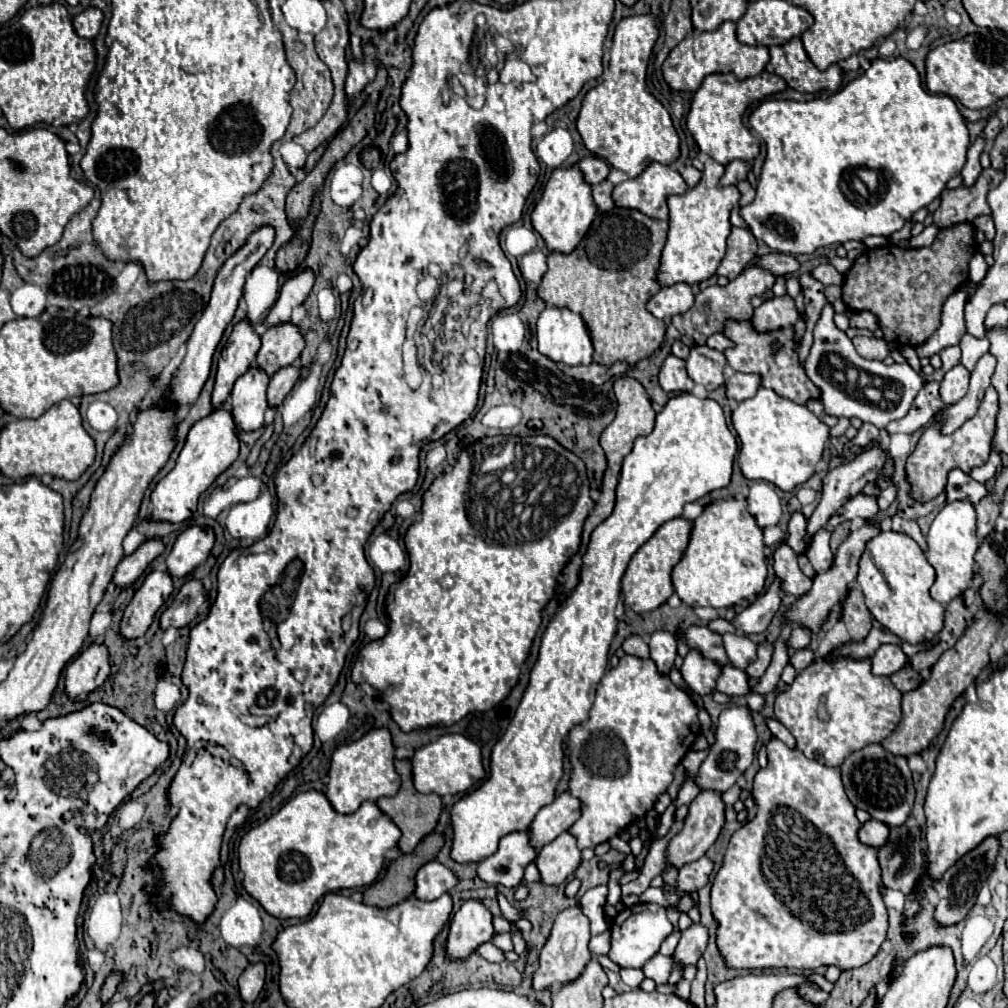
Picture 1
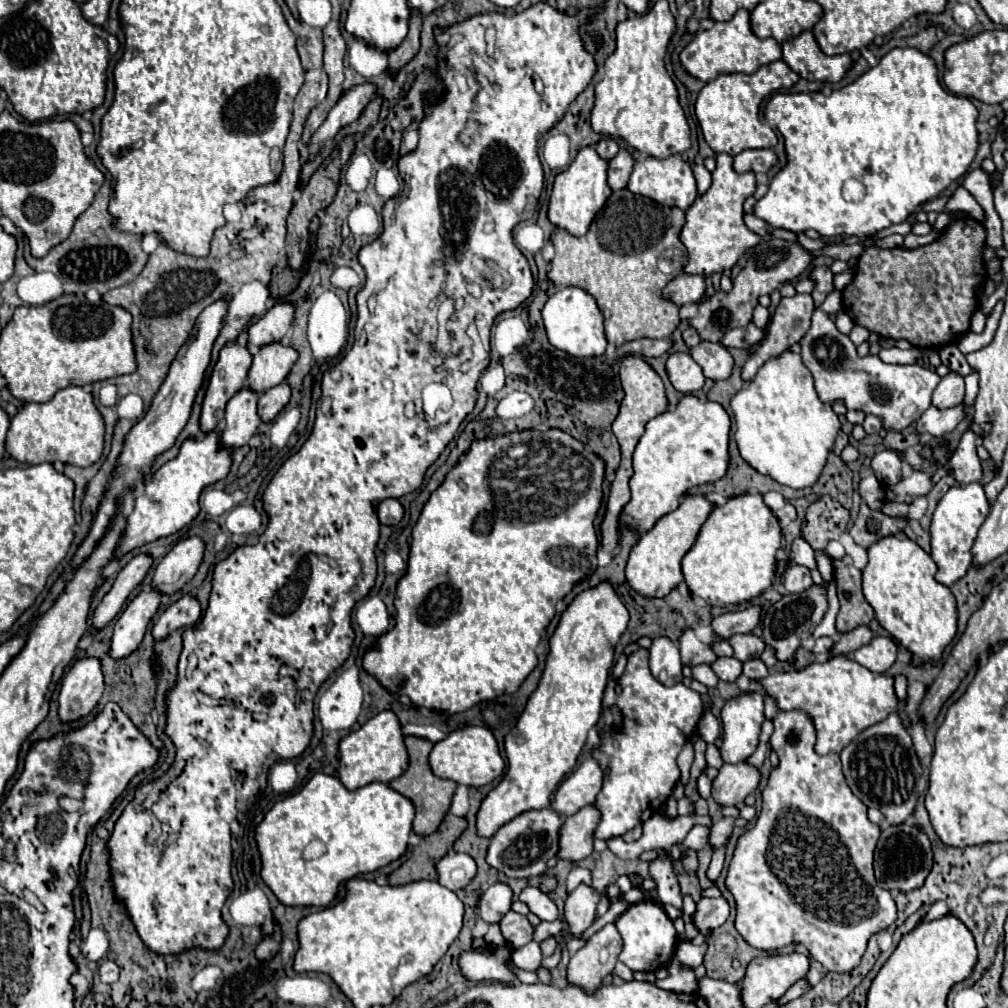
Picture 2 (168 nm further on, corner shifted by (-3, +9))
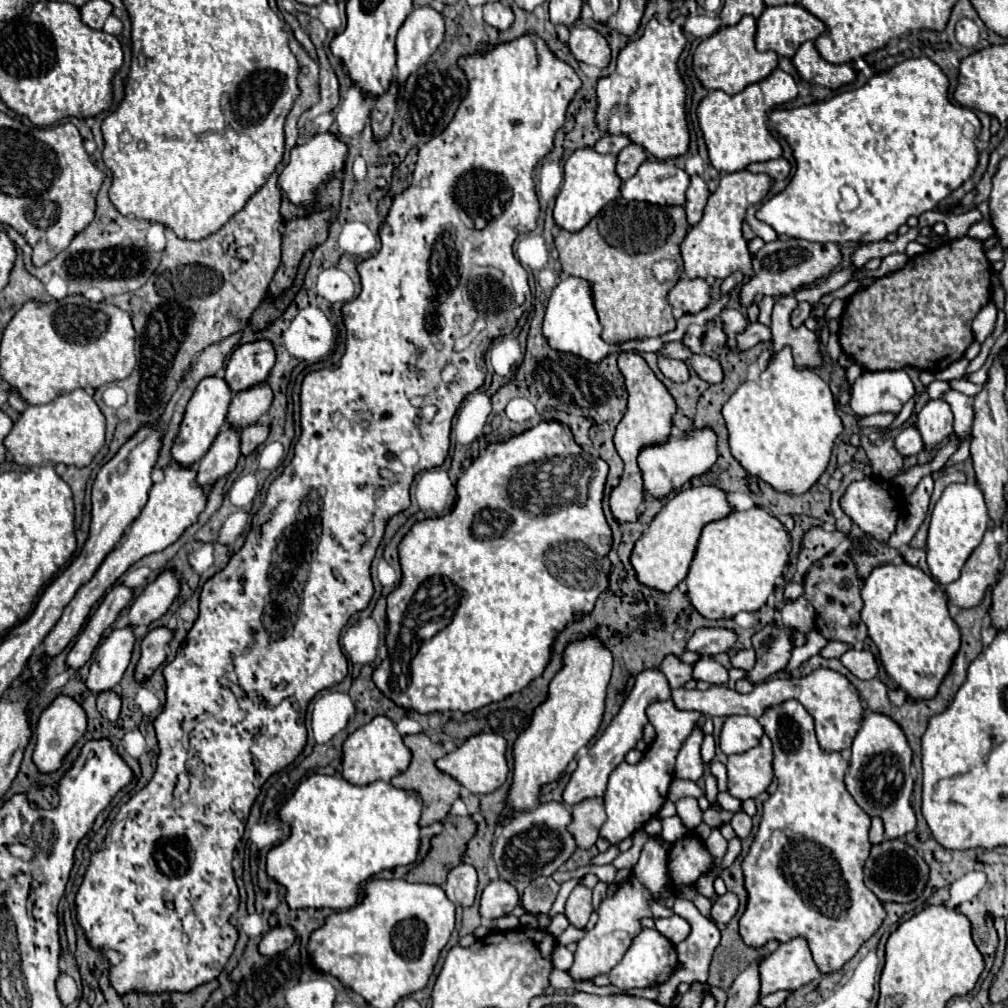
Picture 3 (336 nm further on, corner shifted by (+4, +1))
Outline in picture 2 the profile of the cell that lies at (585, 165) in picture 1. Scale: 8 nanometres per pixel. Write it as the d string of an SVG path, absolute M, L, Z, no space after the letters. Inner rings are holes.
M602 138L602 140L596 144L596 152L598 152L602 158L606 158L606 160L612 160L612 158L618 154L618 150L620 150L620 146L618 146L618 142L616 142L614 138Z

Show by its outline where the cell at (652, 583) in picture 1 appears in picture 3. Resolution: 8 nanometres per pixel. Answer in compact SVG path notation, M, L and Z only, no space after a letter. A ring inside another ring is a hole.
M699 486L699 488L677 492L665 504L665 508L651 520L649 528L637 540L631 552L631 564L637 582L659 592L671 592L687 576L703 526L713 520L725 518L729 512L731 506L727 504L725 492L715 486Z

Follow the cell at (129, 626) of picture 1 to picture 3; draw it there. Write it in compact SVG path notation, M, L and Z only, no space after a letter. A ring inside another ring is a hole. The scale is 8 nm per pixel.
M127 624L125 628L115 628L95 652L87 678L87 688L93 692L103 692L119 684L129 666L133 644L135 634L131 624Z

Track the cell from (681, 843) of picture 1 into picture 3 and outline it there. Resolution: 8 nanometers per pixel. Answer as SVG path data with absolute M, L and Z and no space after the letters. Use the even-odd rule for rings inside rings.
M767 734L759 744L739 756L729 756L727 762L727 792L737 800L755 798L767 790L773 778L771 740Z

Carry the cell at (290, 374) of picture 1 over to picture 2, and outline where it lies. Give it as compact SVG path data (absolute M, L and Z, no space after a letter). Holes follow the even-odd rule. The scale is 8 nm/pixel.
M286 382L270 388L258 398L258 412L262 422L272 422L288 404L290 400L290 386Z

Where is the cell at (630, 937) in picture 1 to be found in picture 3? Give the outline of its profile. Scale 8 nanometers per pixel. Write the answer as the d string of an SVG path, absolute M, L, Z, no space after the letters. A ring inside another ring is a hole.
M641 928L641 932L633 938L629 950L625 952L623 960L609 972L609 980L617 988L649 988L665 982L675 972L675 968L677 968L675 944L655 928Z

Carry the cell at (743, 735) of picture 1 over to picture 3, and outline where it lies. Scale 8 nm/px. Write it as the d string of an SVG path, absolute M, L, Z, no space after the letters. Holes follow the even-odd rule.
M727 716L721 738L719 738L719 748L731 756L731 754L743 754L757 746L759 738L763 736L763 728L753 716Z

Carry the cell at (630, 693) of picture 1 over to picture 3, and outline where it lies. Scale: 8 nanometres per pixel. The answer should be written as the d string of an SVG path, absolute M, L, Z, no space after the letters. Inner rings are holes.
M673 698L659 700L647 706L647 718L655 728L655 740L645 750L643 758L637 764L621 762L611 774L609 784L603 796L607 822L601 826L599 834L611 844L619 844L621 840L633 836L639 828L643 828L651 818L655 818L667 800L667 790L673 780L673 768L675 768L675 756L685 742L685 738L691 734L693 726L699 720L699 712L695 710L679 710L673 702Z

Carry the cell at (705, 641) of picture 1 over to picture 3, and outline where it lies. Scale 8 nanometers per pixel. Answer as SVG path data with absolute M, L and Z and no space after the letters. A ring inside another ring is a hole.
M669 654L669 656L661 662L659 670L667 676L671 688L679 688L679 686L683 686L687 680L691 680L693 664L687 664L687 662L683 662L679 656Z

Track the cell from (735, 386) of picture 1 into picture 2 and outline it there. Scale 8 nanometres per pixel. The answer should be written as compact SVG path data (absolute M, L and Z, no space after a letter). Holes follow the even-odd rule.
M796 294L792 298L782 298L776 314L770 322L766 338L752 352L748 362L742 368L742 378L750 382L756 372L772 356L780 356L790 344L796 344L810 328L810 316L814 312L810 294Z

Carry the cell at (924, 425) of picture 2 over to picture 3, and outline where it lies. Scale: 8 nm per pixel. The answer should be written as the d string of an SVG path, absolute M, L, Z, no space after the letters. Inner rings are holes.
M909 426L895 438L895 446L903 456L919 454L923 450L923 438L915 426Z

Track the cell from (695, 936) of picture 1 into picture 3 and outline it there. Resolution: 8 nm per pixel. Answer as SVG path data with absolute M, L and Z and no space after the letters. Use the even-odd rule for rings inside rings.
M727 892L725 896L719 896L713 902L713 906L711 906L711 920L717 922L717 924L727 924L735 916L737 908L739 908L737 896L731 894L731 892Z

